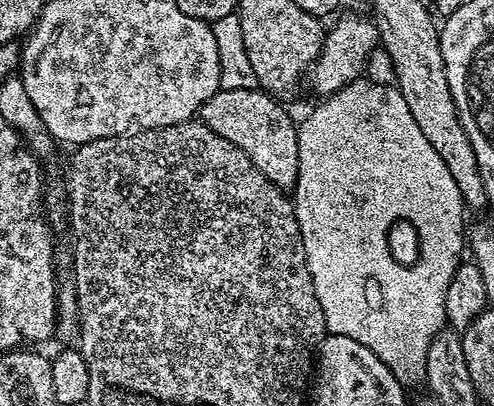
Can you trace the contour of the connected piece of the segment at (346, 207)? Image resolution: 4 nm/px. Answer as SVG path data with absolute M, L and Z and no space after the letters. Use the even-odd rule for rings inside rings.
M360 76L348 86L342 86L335 94L328 94L323 102L307 119L298 123L299 139L297 148L300 149L299 171L293 189L295 215L301 228L301 240L305 248L305 260L309 268L309 276L313 280L313 292L317 296L317 304L321 304L321 312L325 316L327 330L333 334L349 336L349 340L357 340L357 344L365 344L389 372L405 388L411 388L422 383L425 379L425 352L429 352L429 344L433 336L444 329L445 292L449 289L449 280L453 280L453 272L459 266L461 255L459 249L465 246L465 226L463 230L463 213L465 207L461 192L457 192L457 184L453 184L453 176L449 176L449 168L441 161L441 156L433 152L433 144L425 140L421 128L417 128L417 120L413 120L413 112L409 112L409 104L405 104L405 96L394 85L386 86L383 82L366 82L366 77ZM394 222L408 222L415 229L415 238L419 241L419 259L412 266L398 262L391 255L391 246L387 243L387 233Z

